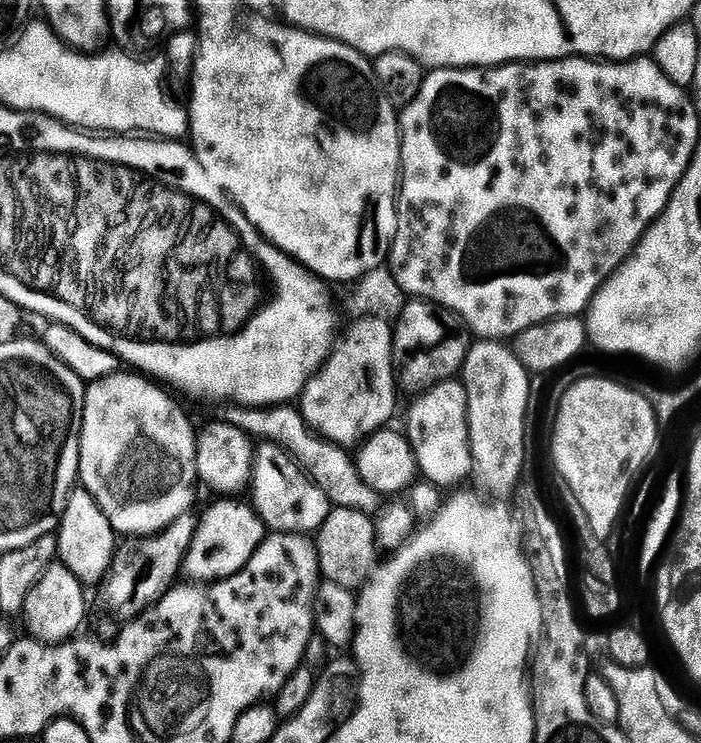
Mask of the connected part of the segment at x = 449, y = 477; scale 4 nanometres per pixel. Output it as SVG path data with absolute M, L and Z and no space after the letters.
M453 378L417 397L408 412L406 435L416 451L423 479L441 489L452 488L472 475L471 443L468 441L468 402L462 396L463 383Z

